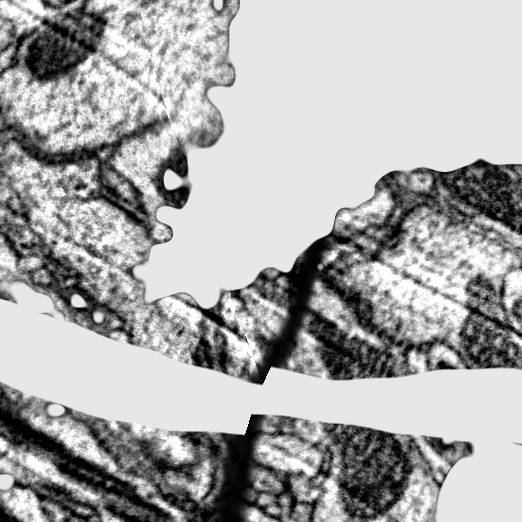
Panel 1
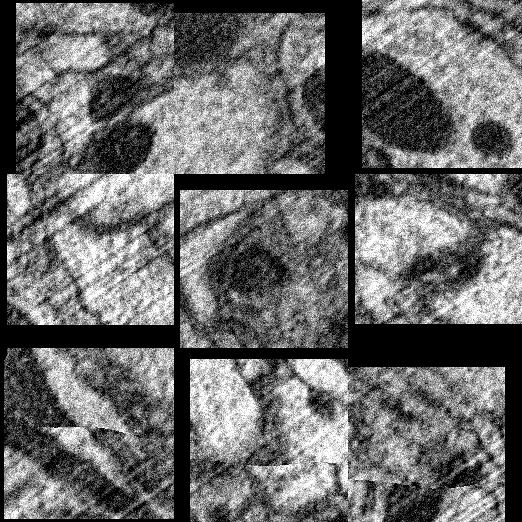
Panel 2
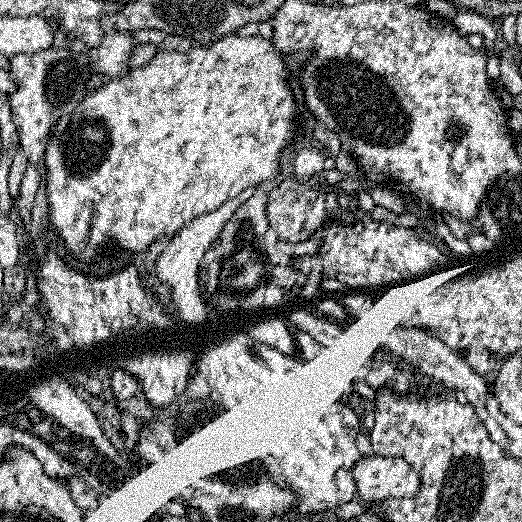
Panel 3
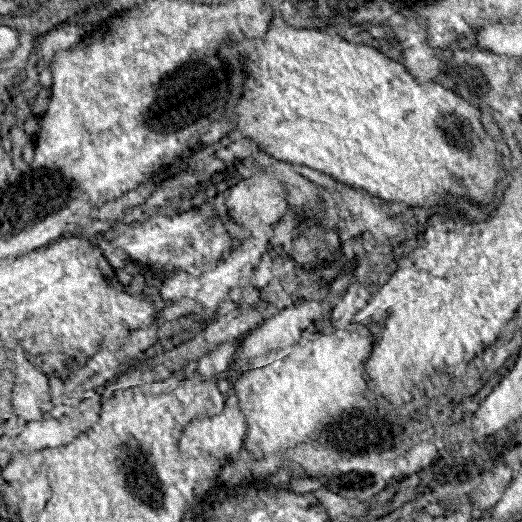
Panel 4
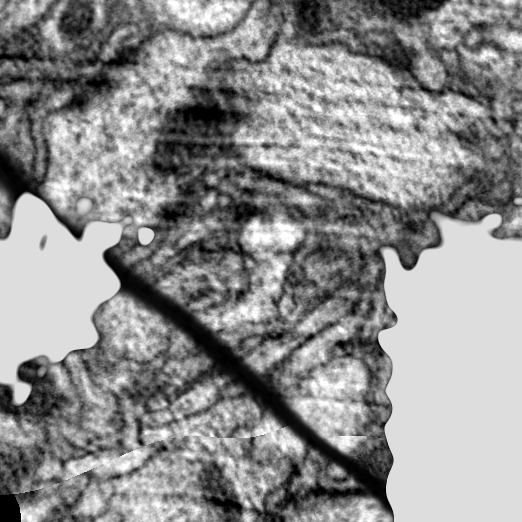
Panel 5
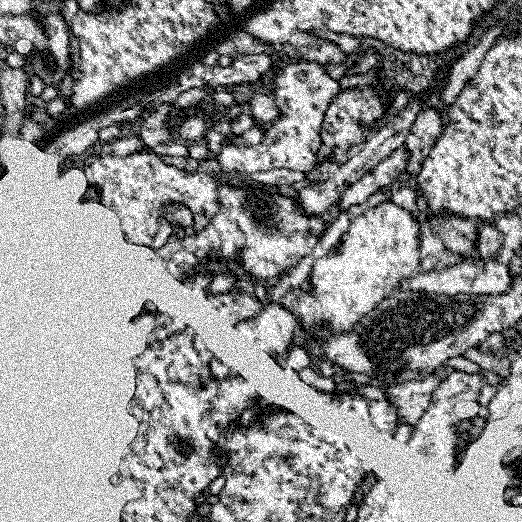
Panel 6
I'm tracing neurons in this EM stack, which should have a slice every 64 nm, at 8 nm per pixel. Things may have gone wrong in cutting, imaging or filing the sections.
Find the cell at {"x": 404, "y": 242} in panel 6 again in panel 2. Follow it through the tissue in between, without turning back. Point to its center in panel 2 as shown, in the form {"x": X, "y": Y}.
{"x": 335, "y": 451}

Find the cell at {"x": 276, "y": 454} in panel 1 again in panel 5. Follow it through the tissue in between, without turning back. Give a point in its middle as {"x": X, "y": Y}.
{"x": 290, "y": 440}

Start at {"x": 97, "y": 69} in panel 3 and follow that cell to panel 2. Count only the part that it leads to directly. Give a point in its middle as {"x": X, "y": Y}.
{"x": 156, "y": 71}

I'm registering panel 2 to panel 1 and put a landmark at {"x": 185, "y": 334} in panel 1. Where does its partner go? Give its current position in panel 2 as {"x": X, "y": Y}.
{"x": 248, "y": 442}

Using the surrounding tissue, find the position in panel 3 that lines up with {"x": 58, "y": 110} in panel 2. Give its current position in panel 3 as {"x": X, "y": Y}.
{"x": 10, "y": 98}

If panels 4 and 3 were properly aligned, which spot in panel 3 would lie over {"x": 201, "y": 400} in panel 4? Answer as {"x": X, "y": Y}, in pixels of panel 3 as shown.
{"x": 391, "y": 432}

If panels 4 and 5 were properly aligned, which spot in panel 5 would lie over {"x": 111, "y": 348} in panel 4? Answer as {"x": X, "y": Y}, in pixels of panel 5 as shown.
{"x": 178, "y": 357}

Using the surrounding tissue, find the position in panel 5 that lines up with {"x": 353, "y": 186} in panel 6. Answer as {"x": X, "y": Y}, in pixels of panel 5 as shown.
{"x": 313, "y": 337}

